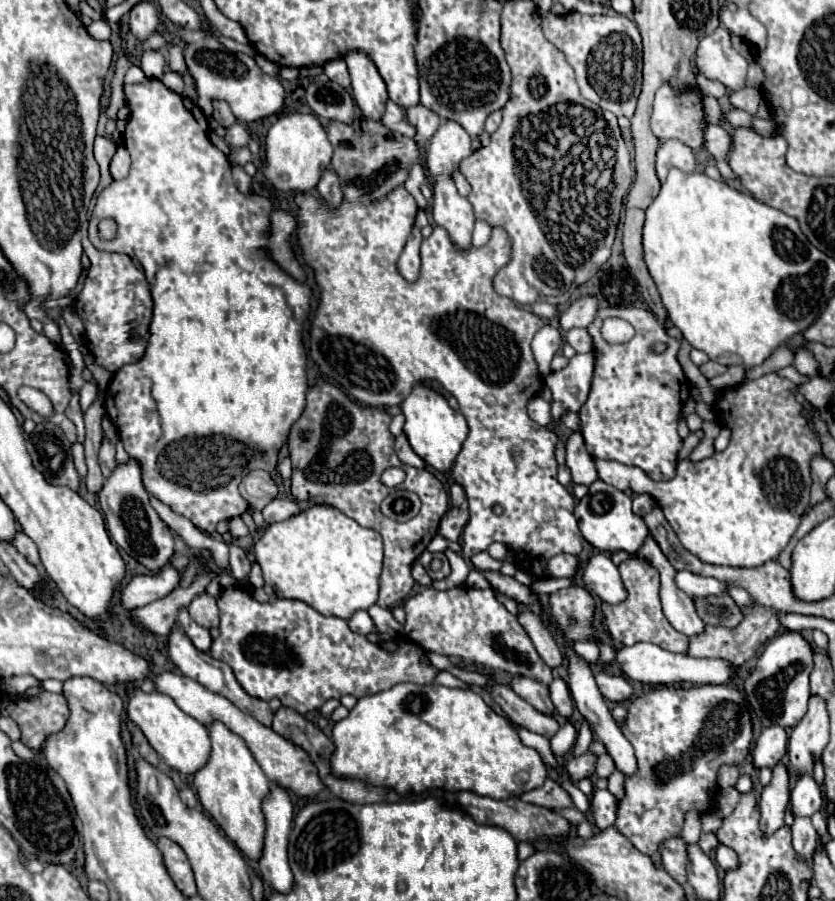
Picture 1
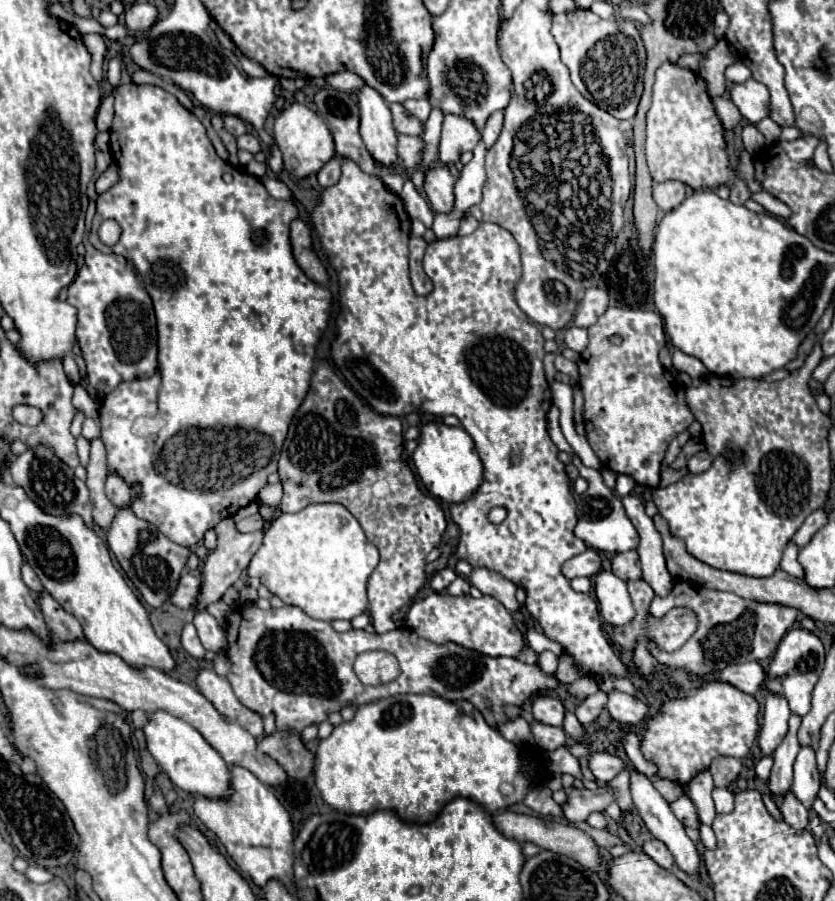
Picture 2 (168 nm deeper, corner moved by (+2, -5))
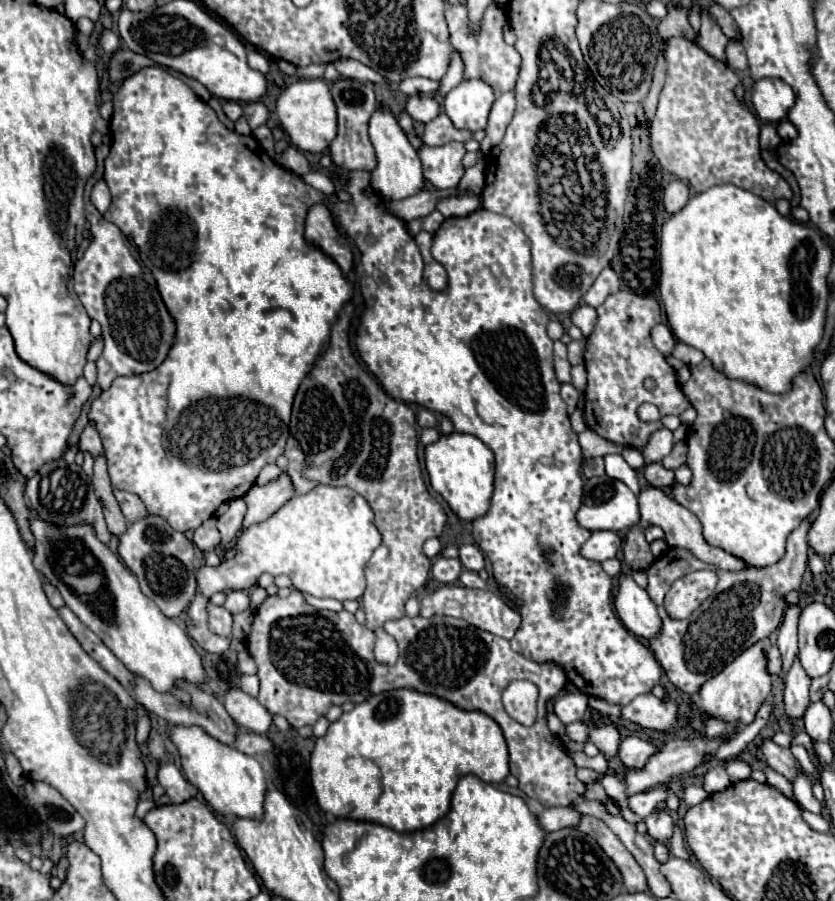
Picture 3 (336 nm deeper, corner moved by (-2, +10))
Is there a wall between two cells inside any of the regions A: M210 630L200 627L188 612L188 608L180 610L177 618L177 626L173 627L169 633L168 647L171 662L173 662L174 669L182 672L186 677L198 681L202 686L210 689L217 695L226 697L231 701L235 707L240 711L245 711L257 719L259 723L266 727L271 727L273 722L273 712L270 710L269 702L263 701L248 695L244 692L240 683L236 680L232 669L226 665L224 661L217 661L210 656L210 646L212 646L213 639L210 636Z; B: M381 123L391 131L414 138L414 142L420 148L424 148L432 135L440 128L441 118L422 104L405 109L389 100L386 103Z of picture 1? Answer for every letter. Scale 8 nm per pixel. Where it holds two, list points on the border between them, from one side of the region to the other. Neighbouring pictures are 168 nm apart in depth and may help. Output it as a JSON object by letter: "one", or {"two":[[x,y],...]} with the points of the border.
{"A":{"two":[[176,626],[198,649],[208,652]]},"B":{"two":[[406,109],[407,121],[414,128],[413,137]]}}

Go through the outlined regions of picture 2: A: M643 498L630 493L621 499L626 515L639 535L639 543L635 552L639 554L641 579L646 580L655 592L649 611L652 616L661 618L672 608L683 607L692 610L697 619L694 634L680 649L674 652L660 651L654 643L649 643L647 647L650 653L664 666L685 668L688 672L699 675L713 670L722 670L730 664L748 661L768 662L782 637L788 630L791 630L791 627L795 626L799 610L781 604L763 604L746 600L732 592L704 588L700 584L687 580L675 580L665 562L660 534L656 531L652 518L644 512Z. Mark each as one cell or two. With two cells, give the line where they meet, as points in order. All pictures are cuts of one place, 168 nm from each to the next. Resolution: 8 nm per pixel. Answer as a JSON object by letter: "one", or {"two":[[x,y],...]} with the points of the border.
{"A":{"two":[[675,580],[673,588],[667,595],[655,595]]}}

